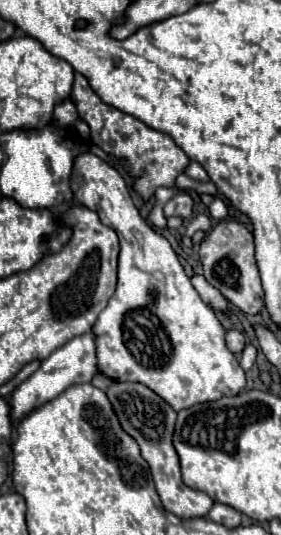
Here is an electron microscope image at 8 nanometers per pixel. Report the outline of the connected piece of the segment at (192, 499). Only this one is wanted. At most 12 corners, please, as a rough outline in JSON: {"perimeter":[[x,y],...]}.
{"perimeter":[[140,383],[106,395],[138,441],[164,509],[206,517],[214,501],[186,487],[172,445],[176,411]]}

